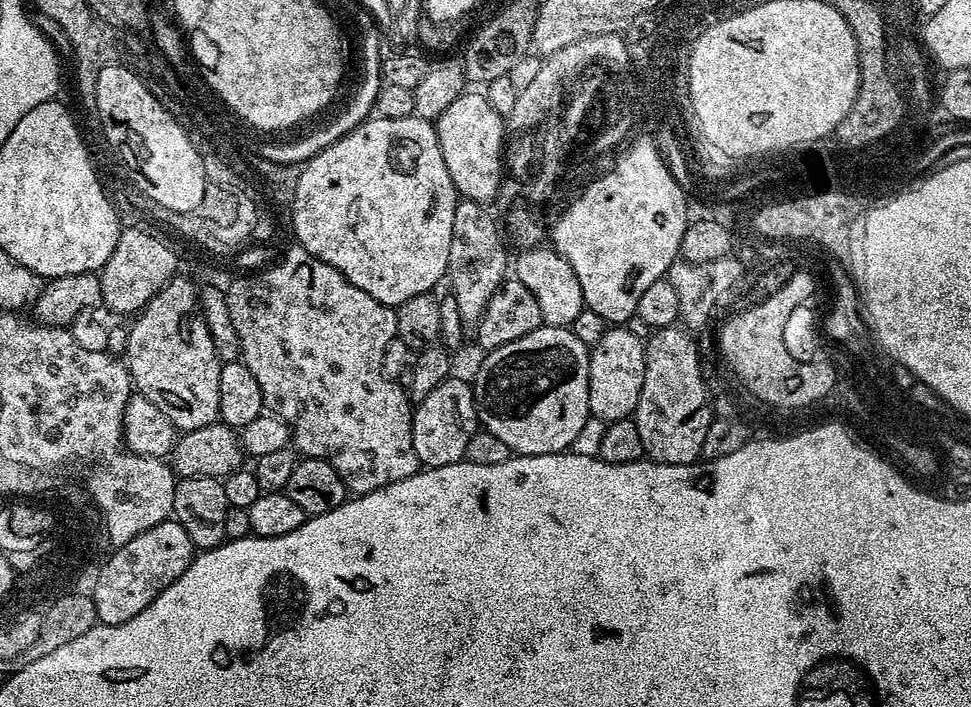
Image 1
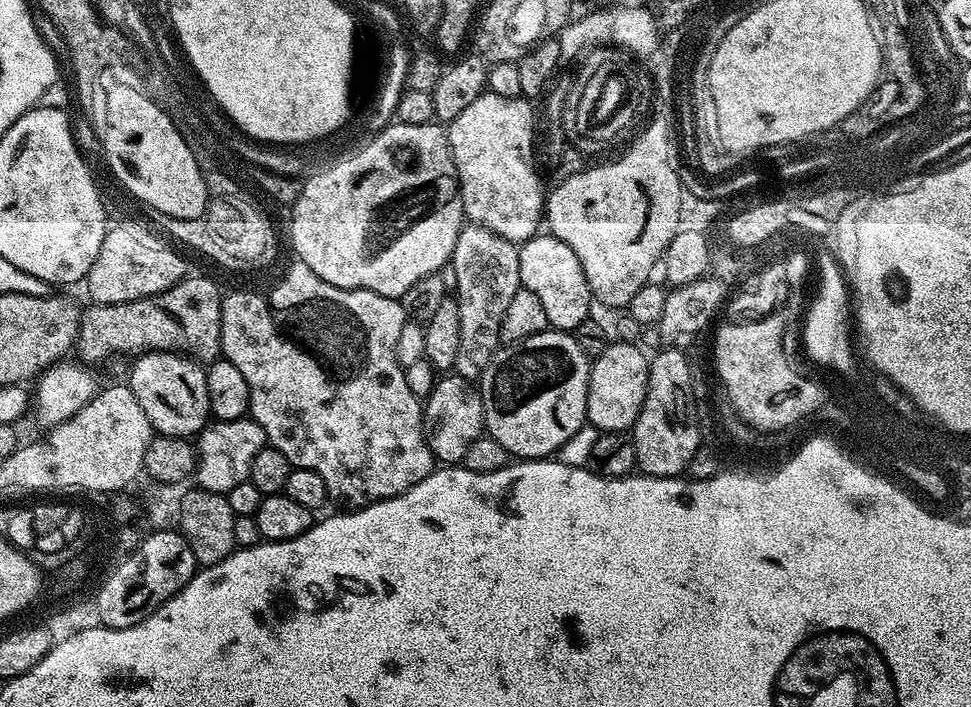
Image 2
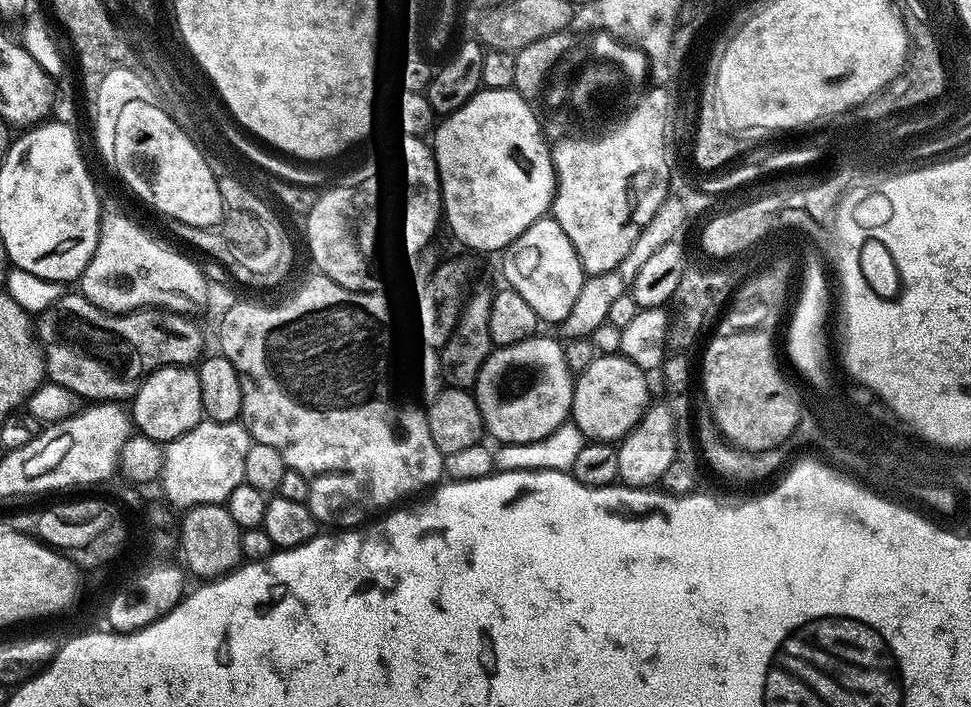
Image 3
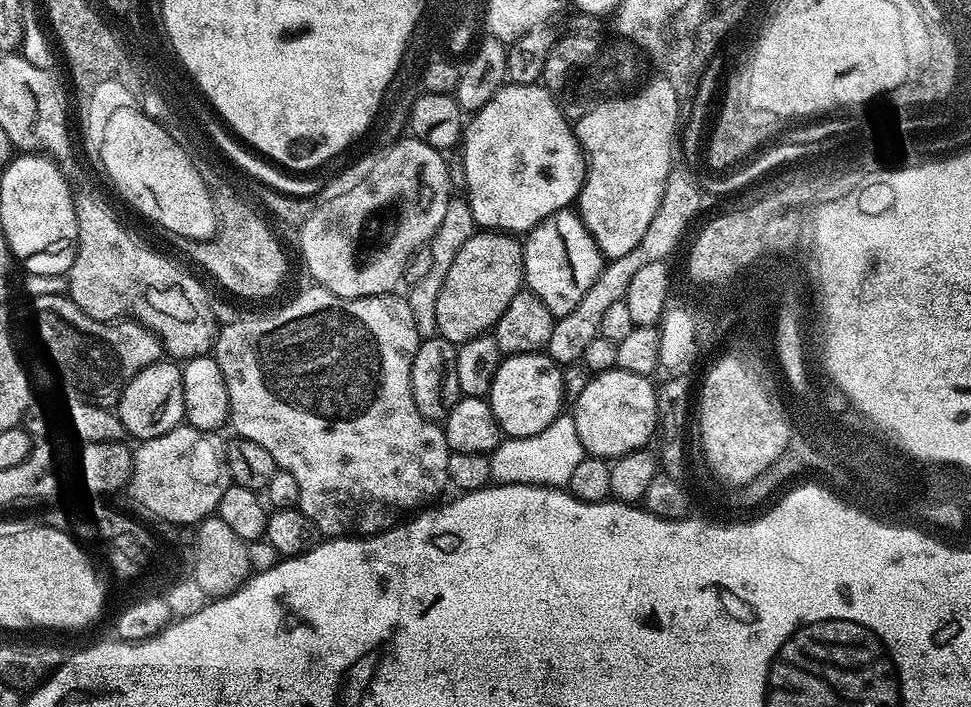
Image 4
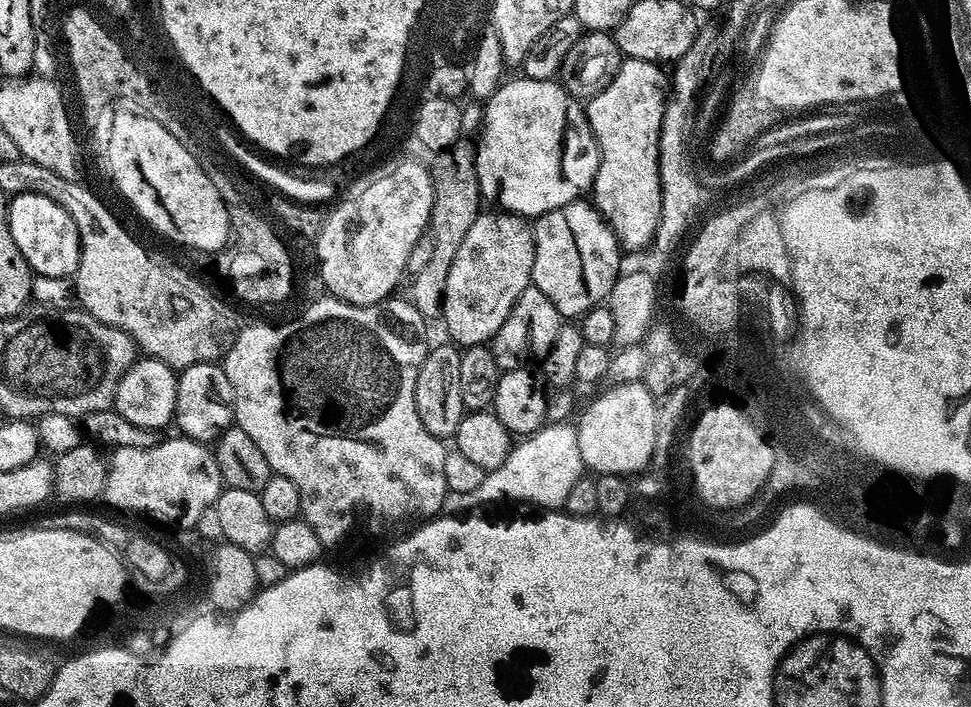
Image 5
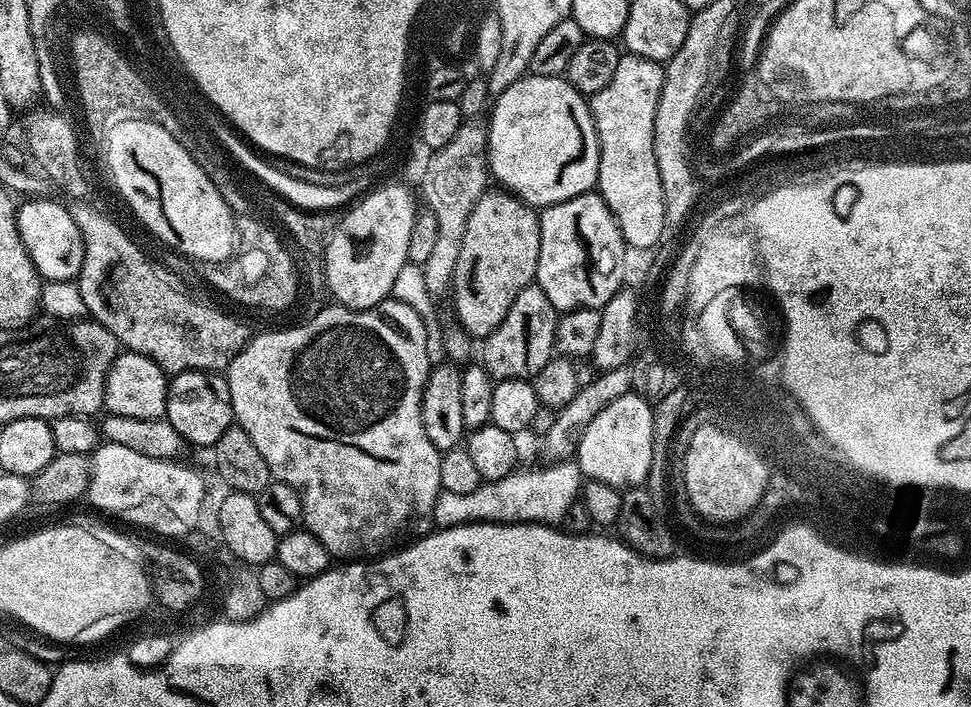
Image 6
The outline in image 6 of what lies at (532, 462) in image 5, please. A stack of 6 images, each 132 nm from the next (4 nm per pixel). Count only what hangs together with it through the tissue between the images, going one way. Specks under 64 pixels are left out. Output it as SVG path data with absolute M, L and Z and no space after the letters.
M575 462L549 463L547 466L539 466L533 472L517 470L501 480L489 480L482 482L478 490L471 494L450 494L440 491L434 502L432 522L437 529L456 528L465 524L546 524L559 525L563 521L566 510L570 510L572 504L577 503L582 483L580 465Z

